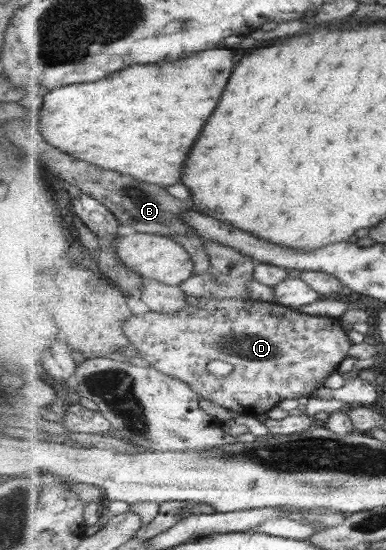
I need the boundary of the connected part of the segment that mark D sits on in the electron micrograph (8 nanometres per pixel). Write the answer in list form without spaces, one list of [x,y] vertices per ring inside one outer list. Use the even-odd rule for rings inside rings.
[[[207,298],[200,300],[197,306],[187,306],[176,314],[161,314],[150,310],[134,315],[124,321],[124,334],[131,340],[140,358],[147,361],[150,367],[187,382],[202,399],[252,417],[266,414],[281,400],[309,397],[315,389],[325,385],[329,376],[336,373],[339,364],[349,357],[349,350],[353,346],[338,318],[312,316],[281,304],[235,298]],[[213,360],[232,365],[232,373],[224,377],[213,376],[207,370],[207,364]]]

